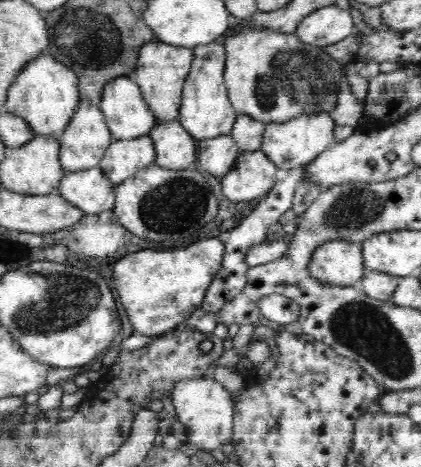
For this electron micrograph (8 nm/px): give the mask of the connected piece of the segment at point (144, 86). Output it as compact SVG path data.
M157 39L148 41L148 44L140 48L136 70L132 76L139 83L143 99L147 101L157 124L178 120L183 86L192 66L192 58L191 48L166 44Z

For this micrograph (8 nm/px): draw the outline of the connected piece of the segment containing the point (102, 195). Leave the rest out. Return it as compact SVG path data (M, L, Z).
M101 166L66 173L58 194L82 209L84 215L98 215L115 206L114 184L104 176Z

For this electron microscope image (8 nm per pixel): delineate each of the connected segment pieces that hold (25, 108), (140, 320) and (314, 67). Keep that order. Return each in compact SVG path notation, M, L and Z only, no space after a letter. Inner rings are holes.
M42 52L40 56L33 57L24 68L20 68L16 80L8 88L4 108L8 113L23 117L31 125L35 137L58 137L72 120L78 102L82 101L78 82L77 74L71 68L49 53Z
M208 238L182 250L140 250L116 262L114 286L134 330L146 336L159 336L186 321L204 302L207 288L221 268L224 251L220 238Z
M248 18L237 20L222 38L225 50L224 80L228 98L238 115L246 114L260 122L292 120L301 113L331 113L338 102L338 86L345 76L344 64L335 61L322 49L303 43L295 34L270 28L251 28Z

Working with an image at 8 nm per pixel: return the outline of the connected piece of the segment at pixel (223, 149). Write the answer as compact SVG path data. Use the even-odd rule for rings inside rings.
M231 134L201 139L199 147L199 164L216 178L222 178L231 172L241 153Z

